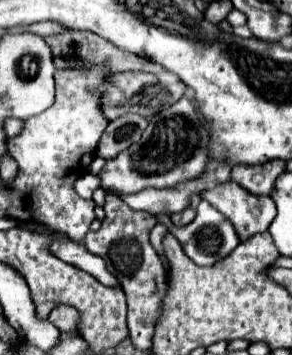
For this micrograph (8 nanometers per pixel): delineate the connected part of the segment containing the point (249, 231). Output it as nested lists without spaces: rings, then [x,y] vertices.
[[[234,181],[204,191],[202,199],[212,203],[222,215],[230,219],[240,241],[266,231],[268,223],[272,223],[276,217],[276,205],[270,201],[270,197],[254,197]]]

